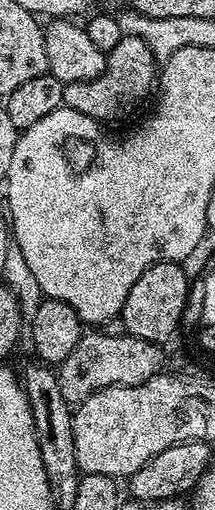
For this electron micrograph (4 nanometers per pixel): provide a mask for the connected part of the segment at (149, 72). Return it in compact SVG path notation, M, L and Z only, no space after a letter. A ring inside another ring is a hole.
M126 35L120 40L118 47L114 47L106 55L106 67L102 71L102 75L98 75L93 81L70 81L65 84L62 91L62 99L64 100L63 108L82 111L82 115L90 115L90 119L101 123L116 121L119 117L124 117L127 113L134 112L147 99L148 92L151 89L153 92L157 81L158 62L155 55L150 51L150 47L146 47L146 43L140 37Z

